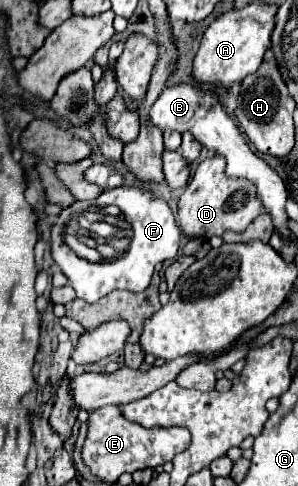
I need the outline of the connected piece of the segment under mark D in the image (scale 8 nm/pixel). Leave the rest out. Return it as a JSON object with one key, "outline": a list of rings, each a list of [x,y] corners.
{"outline":[[[222,155],[204,159],[186,185],[178,203],[178,223],[188,237],[208,239],[224,231],[244,231],[260,215],[262,203],[256,197],[256,185],[248,179],[228,179],[224,167]]]}

